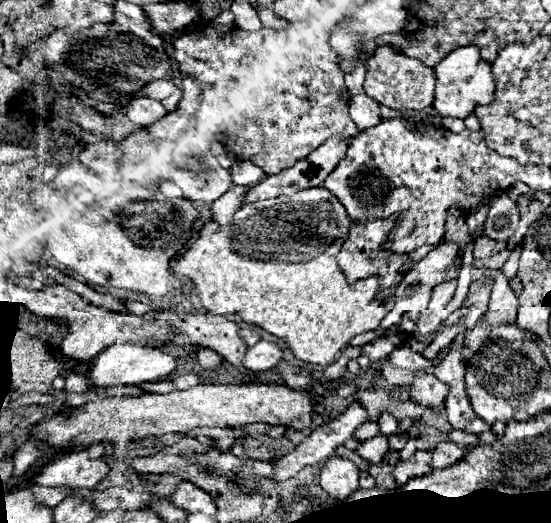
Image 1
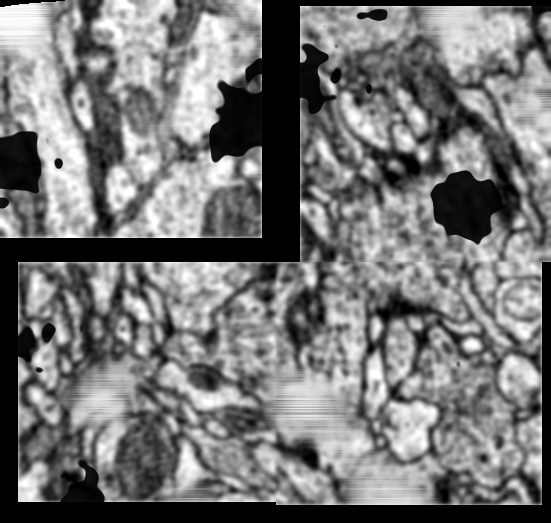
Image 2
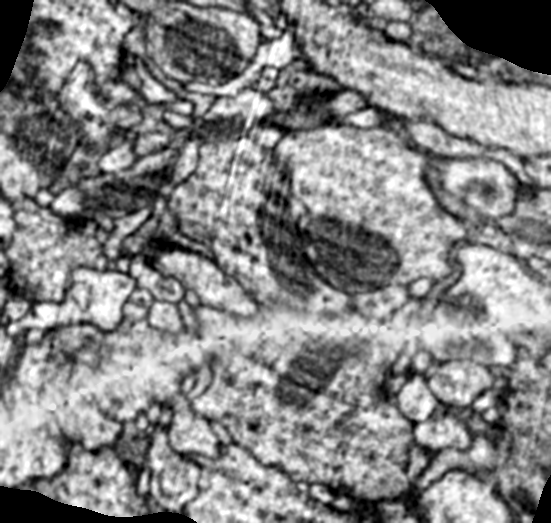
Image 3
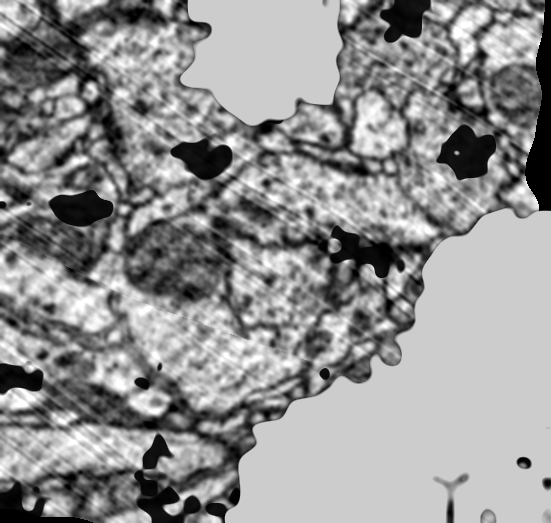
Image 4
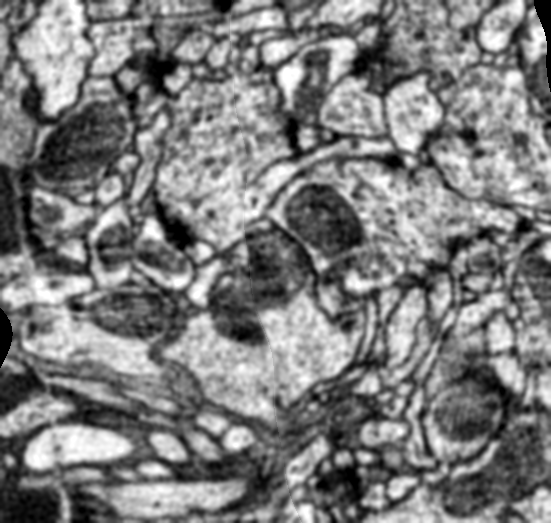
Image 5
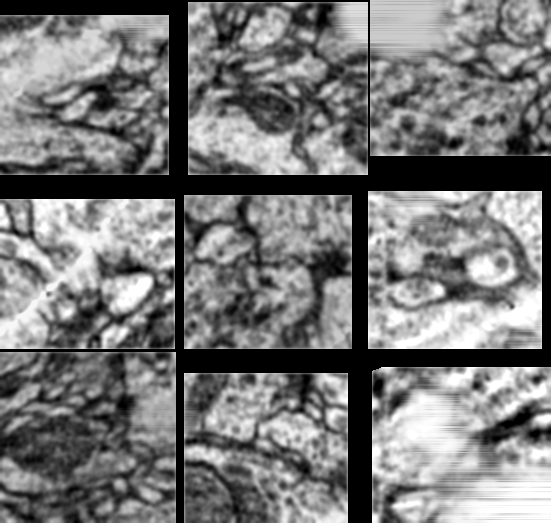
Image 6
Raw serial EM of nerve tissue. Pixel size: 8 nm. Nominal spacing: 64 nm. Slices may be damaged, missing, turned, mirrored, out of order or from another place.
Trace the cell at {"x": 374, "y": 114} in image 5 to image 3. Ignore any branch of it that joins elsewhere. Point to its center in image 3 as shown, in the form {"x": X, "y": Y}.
{"x": 163, "y": 314}

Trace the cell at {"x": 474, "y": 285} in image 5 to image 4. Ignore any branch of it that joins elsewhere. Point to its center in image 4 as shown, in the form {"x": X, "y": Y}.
{"x": 403, "y": 312}

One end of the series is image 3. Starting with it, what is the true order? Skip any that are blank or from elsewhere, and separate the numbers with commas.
3, 6, 2, 4, 1, 5

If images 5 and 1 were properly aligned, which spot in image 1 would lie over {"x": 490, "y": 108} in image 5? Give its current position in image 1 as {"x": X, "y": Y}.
{"x": 546, "y": 68}

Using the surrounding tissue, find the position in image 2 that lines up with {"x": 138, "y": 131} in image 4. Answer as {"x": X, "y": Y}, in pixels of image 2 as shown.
{"x": 401, "y": 210}

